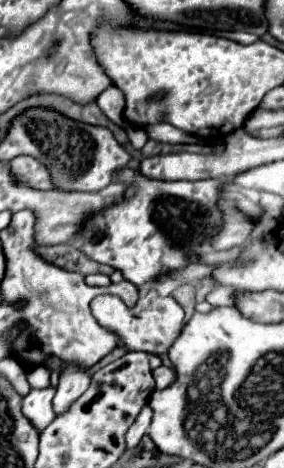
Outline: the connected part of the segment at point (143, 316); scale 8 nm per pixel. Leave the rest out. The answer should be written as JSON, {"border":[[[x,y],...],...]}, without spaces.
{"border":[[[148,288],[140,294],[136,306],[128,308],[118,296],[98,296],[96,302],[92,302],[92,314],[98,320],[98,324],[106,330],[112,330],[112,334],[118,336],[118,344],[124,346],[128,352],[148,352],[148,354],[166,354],[174,340],[178,338],[182,330],[184,310],[172,296],[160,296],[154,288]]]}

